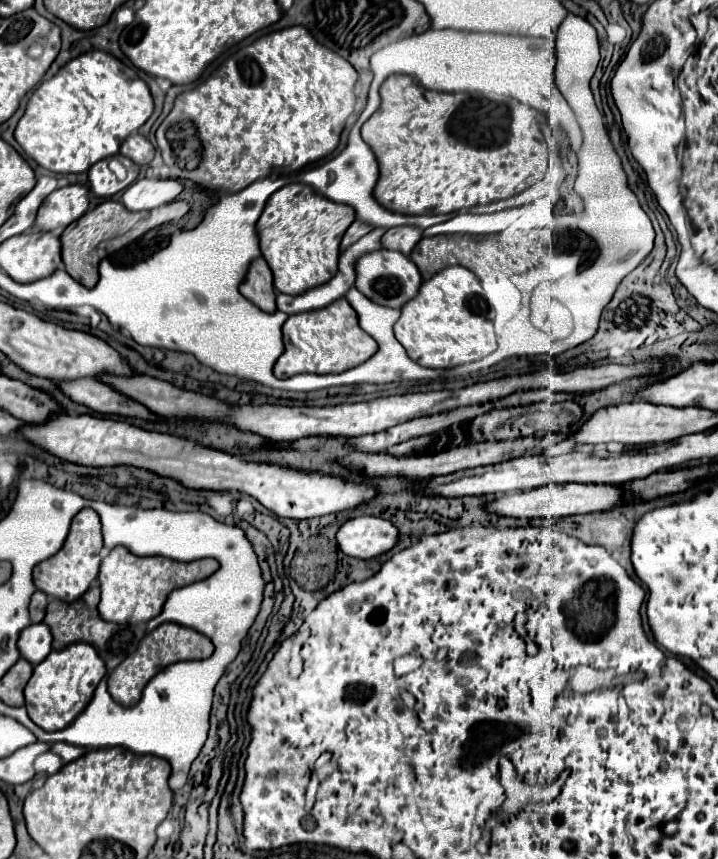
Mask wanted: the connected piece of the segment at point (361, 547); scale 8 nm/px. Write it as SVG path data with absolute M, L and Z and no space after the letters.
M354 517L348 519L336 533L338 547L344 555L358 559L372 559L396 545L398 531L390 521L380 517Z

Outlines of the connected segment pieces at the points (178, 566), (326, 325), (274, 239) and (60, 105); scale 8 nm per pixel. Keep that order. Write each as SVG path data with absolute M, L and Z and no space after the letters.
M114 547L100 565L100 589L102 589L102 599L98 605L98 613L106 621L114 623L146 623L154 619L176 587L190 585L194 581L202 581L210 577L218 569L216 559L196 559L188 563L180 561L170 561L166 557L154 555L154 557L138 557L130 553L126 547Z
M342 297L328 307L298 313L284 323L284 353L274 365L278 379L288 379L298 373L342 373L352 369L376 353L376 341L358 325L356 311Z
M290 183L272 193L256 229L262 255L274 275L274 287L286 295L300 295L326 283L336 273L340 239L354 219L356 213L350 205L334 203L304 183Z
M90 51L66 63L50 81L44 81L28 99L26 111L16 125L16 141L40 167L54 173L84 173L100 159L112 157L120 151L124 139L134 133L152 115L154 103L148 85L136 71L110 53Z

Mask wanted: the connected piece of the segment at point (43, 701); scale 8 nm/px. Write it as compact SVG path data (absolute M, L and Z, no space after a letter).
M72 643L70 647L52 651L40 665L34 667L34 673L24 687L30 719L44 731L60 731L68 727L90 703L94 689L104 675L104 661L88 643Z

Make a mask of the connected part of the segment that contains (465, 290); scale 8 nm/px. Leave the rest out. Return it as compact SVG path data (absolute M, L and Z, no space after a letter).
M460 265L446 267L422 283L418 295L402 307L394 333L412 361L432 369L472 363L496 349L494 321L488 313L488 303L482 297L480 281L472 271Z

